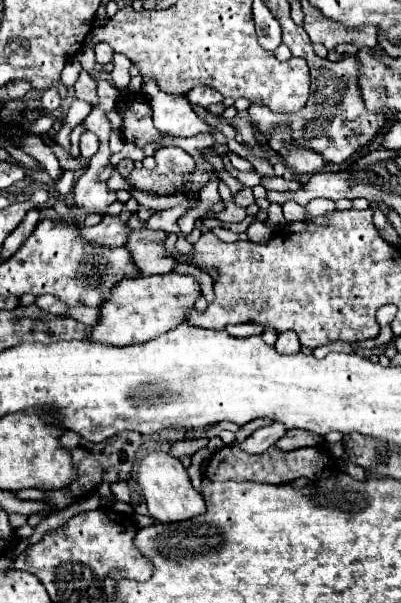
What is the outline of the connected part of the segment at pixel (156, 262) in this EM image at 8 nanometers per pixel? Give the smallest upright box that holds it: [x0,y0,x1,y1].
[126,231,178,275]

